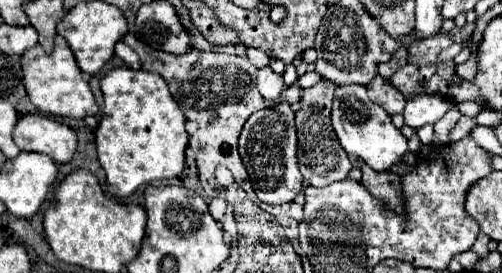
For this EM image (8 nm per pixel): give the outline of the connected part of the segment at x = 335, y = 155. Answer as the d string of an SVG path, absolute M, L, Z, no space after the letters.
M321 79L315 87L305 89L303 97L301 97L301 103L299 103L301 109L295 113L297 163L299 163L299 171L301 171L303 179L313 187L325 187L325 185L331 185L335 181L347 179L347 173L353 167L345 149L337 141L337 135L335 135L335 131L331 127L331 119L329 119L335 87L337 85Z

